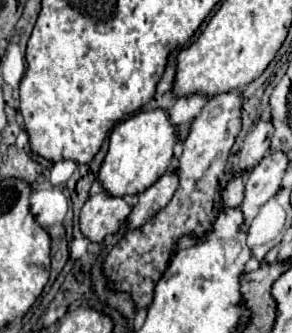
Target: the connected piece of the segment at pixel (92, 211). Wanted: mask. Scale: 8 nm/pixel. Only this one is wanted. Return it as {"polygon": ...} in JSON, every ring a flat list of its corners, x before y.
{"polygon":[[98,192,90,196,80,212,80,230,90,242,102,242,104,236,116,234,130,214,130,206,124,198]]}

